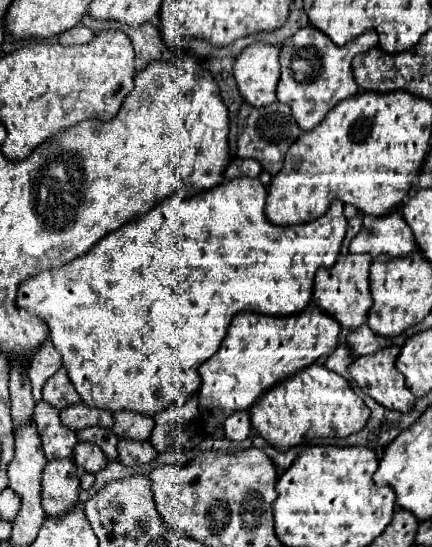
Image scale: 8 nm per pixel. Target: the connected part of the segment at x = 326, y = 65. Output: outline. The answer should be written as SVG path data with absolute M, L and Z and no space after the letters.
M306 26L284 42L284 46L280 48L282 76L276 94L280 102L290 106L292 116L302 130L312 130L314 126L318 126L340 100L346 100L348 96L358 92L350 62L356 54L374 48L376 40L378 40L376 32L368 30L356 40L350 40L344 46L336 46L320 30L316 30L314 26Z

